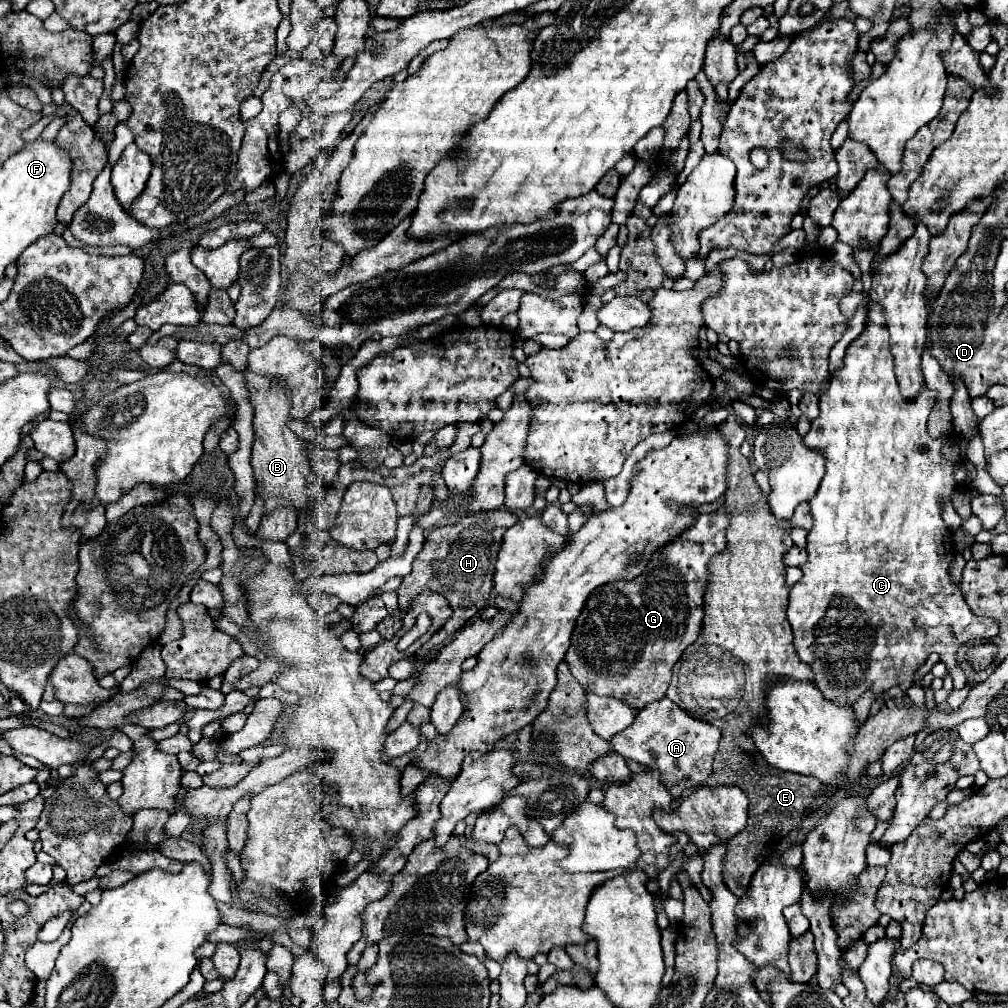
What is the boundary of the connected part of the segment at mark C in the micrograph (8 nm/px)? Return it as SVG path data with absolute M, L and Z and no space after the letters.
M870 302L870 310L868 310L868 326L862 332L862 336L858 340L854 340L848 350L846 350L846 358L844 358L844 368L840 368L832 382L830 388L824 396L820 396L820 416L812 422L810 432L804 436L804 444L812 450L820 450L826 458L826 474L822 478L820 490L818 494L810 500L810 508L812 508L812 516L814 516L814 526L808 532L808 544L806 544L806 552L808 552L808 562L800 568L802 570L802 578L792 586L790 590L790 604L788 604L788 622L794 630L794 646L796 652L800 656L800 660L804 660L812 672L814 672L814 684L816 688L822 692L822 696L826 700L832 700L834 704L848 704L854 706L856 700L866 692L872 690L874 694L882 694L892 686L900 686L904 692L908 692L908 688L912 686L912 676L916 672L916 668L920 664L926 662L926 656L932 653L938 653L941 661L945 663L948 674L953 680L954 689L960 690L966 686L966 676L961 665L956 659L956 650L972 640L990 640L998 634L998 624L992 618L978 618L968 604L964 602L964 596L960 592L958 586L954 586L950 582L950 562L954 558L954 548L952 548L952 530L944 524L944 520L940 520L940 500L942 498L950 498L952 490L956 490L956 480L954 480L954 462L946 460L940 456L940 448L946 442L944 438L930 438L926 422L930 416L930 410L934 406L934 396L936 392L922 388L920 394L916 396L916 400L906 402L900 396L900 388L896 386L896 378L894 378L894 360L890 354L890 344L888 344L888 330L886 330L886 322L884 322L884 310L878 304Z

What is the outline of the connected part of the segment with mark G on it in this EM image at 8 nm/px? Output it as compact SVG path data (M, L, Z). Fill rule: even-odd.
M718 508L714 514L700 514L696 524L680 534L664 550L656 552L640 574L632 582L610 582L596 588L572 632L572 644L566 652L566 662L572 676L596 696L612 696L630 704L634 710L642 710L648 702L666 696L672 666L680 660L682 652L698 638L704 618L704 588L708 584L708 558L726 548L726 526L728 516Z

